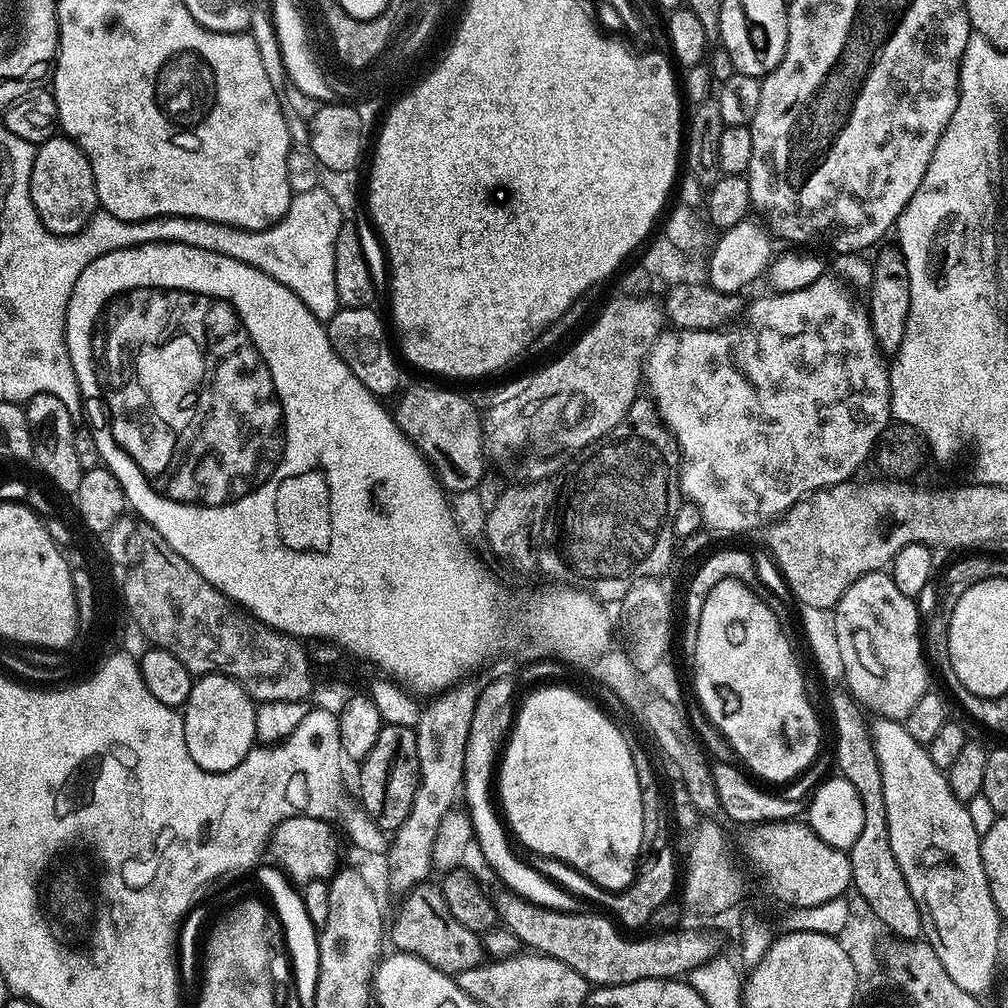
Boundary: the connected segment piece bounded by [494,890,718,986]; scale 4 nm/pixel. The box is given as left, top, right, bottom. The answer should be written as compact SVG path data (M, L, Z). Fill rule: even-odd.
M507 890L501 893L494 900L499 923L518 934L525 949L541 956L558 958L558 962L566 962L566 966L578 970L578 974L582 974L582 978L592 986L618 986L639 980L684 978L718 954L714 938L716 936L708 930L697 930L688 926L684 928L685 932L664 932L661 936L627 940L623 936L625 933L607 915L595 916L594 913L583 910L559 912L539 908L537 904Z

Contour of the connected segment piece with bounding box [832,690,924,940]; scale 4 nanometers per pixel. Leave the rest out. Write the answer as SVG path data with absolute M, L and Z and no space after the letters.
M836 690L832 694L835 697L840 727L839 732L834 735L836 764L840 767L837 769L839 775L847 778L850 786L858 790L858 798L862 798L862 831L858 834L858 842L854 842L850 850L852 888L864 899L863 907L875 915L885 929L889 928L893 937L901 940L921 939L924 927L918 914L918 906L910 894L910 886L906 886L906 878L902 878L902 870L898 870L894 850L890 850L890 830L886 826L886 798L882 798L882 774L876 752L872 748L869 721L864 721L865 713L852 699L851 692Z

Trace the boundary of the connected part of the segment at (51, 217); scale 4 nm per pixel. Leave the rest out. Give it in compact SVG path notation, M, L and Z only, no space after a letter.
M57 134L36 148L36 157L30 170L30 198L38 210L40 221L44 223L46 230L50 230L54 234L73 236L87 226L88 220L98 211L96 183L94 174L90 170L90 162L76 141L68 139L63 134Z

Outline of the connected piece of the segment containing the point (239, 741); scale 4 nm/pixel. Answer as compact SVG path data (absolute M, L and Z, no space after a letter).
M218 673L201 676L195 681L190 690L190 698L184 703L182 709L184 717L184 733L186 734L186 750L190 750L190 758L202 766L207 772L225 772L234 770L246 758L246 754L257 743L254 730L256 717L256 704L248 691L229 676L220 676Z

